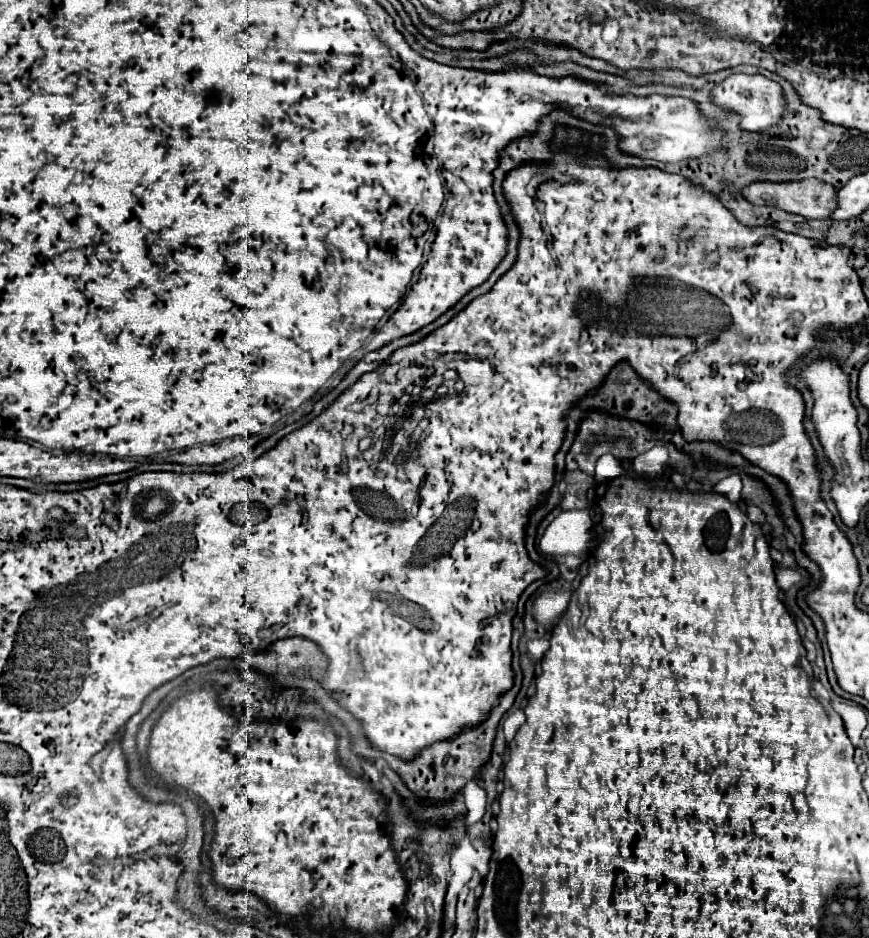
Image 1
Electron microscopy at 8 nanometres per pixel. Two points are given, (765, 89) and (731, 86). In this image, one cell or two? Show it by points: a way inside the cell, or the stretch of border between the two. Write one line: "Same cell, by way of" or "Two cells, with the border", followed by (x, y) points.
Same cell, by way of (747, 86)

